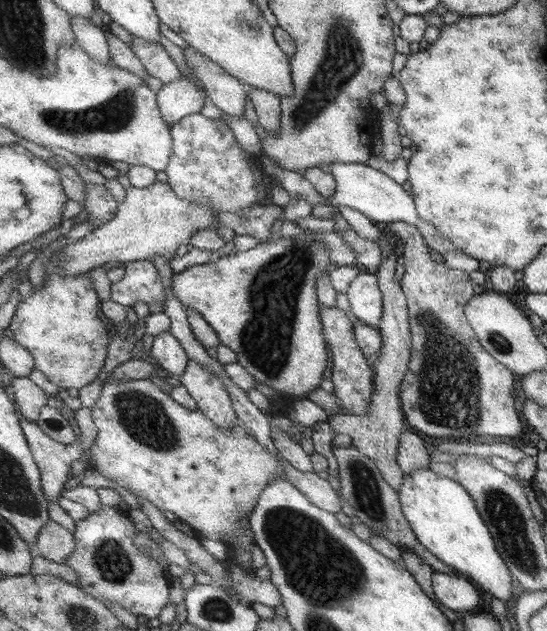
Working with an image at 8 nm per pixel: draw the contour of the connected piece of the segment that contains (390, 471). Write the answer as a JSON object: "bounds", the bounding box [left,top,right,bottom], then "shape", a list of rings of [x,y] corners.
{"bounds":[328,253,411,493],"shape":[[[394,253],[386,257],[376,272],[380,284],[381,295],[384,297],[384,313],[382,314],[381,325],[377,326],[381,332],[383,347],[377,361],[372,365],[375,376],[373,376],[372,403],[368,406],[366,414],[336,414],[328,419],[330,429],[335,434],[344,433],[352,438],[352,446],[360,453],[364,453],[375,464],[386,483],[397,493],[404,482],[404,473],[397,462],[398,444],[400,434],[408,427],[404,412],[399,400],[399,387],[406,375],[411,350],[411,329],[407,312],[407,299],[401,284],[396,278],[398,263]]]}

